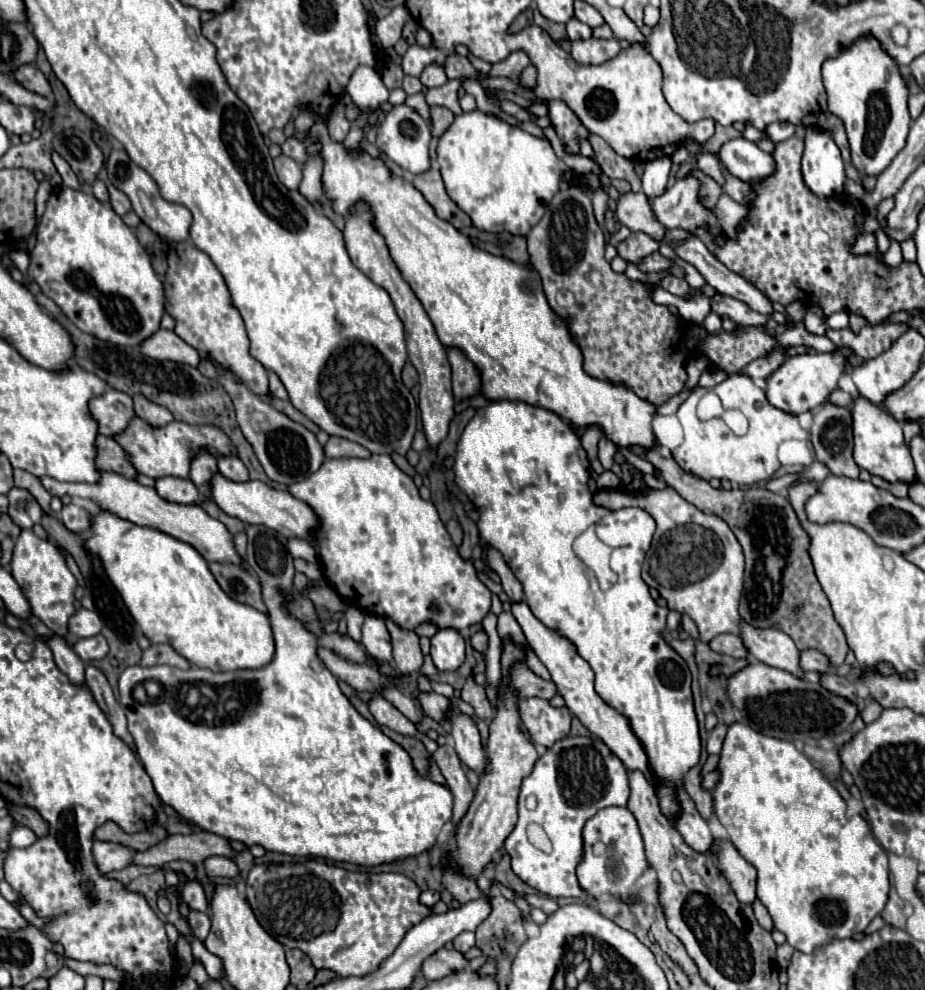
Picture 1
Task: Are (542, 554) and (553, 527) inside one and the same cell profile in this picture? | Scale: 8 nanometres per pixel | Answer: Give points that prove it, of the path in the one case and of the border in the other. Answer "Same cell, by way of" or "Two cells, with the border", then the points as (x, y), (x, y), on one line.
Same cell, by way of (548, 540)

